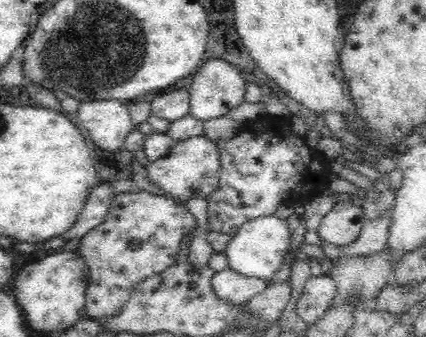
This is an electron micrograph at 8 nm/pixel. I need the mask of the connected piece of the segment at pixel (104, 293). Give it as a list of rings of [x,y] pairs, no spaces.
[[[145,191],[120,193],[111,203],[105,222],[95,226],[87,235],[81,238],[77,252],[83,255],[89,268],[89,285],[85,292],[86,304],[83,316],[102,317],[113,314],[124,305],[130,290],[139,282],[143,282],[153,274],[159,274],[175,263],[175,258],[181,250],[182,240],[186,235],[195,234],[197,222],[186,206],[175,204],[175,201]]]

